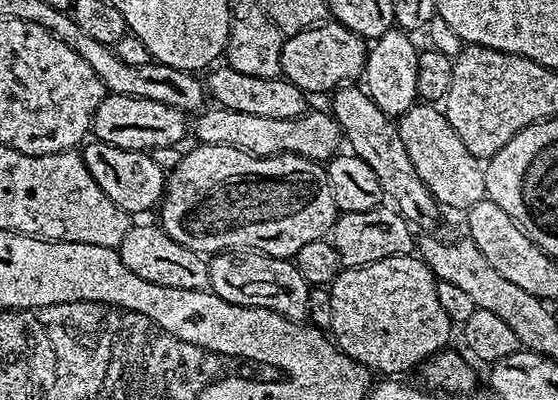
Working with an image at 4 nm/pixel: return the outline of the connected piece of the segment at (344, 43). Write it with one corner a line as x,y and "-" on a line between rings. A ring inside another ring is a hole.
323,22
311,30
289,35
282,44
282,74
307,95
333,92
343,84
353,83
363,77
366,68
367,43
339,22

